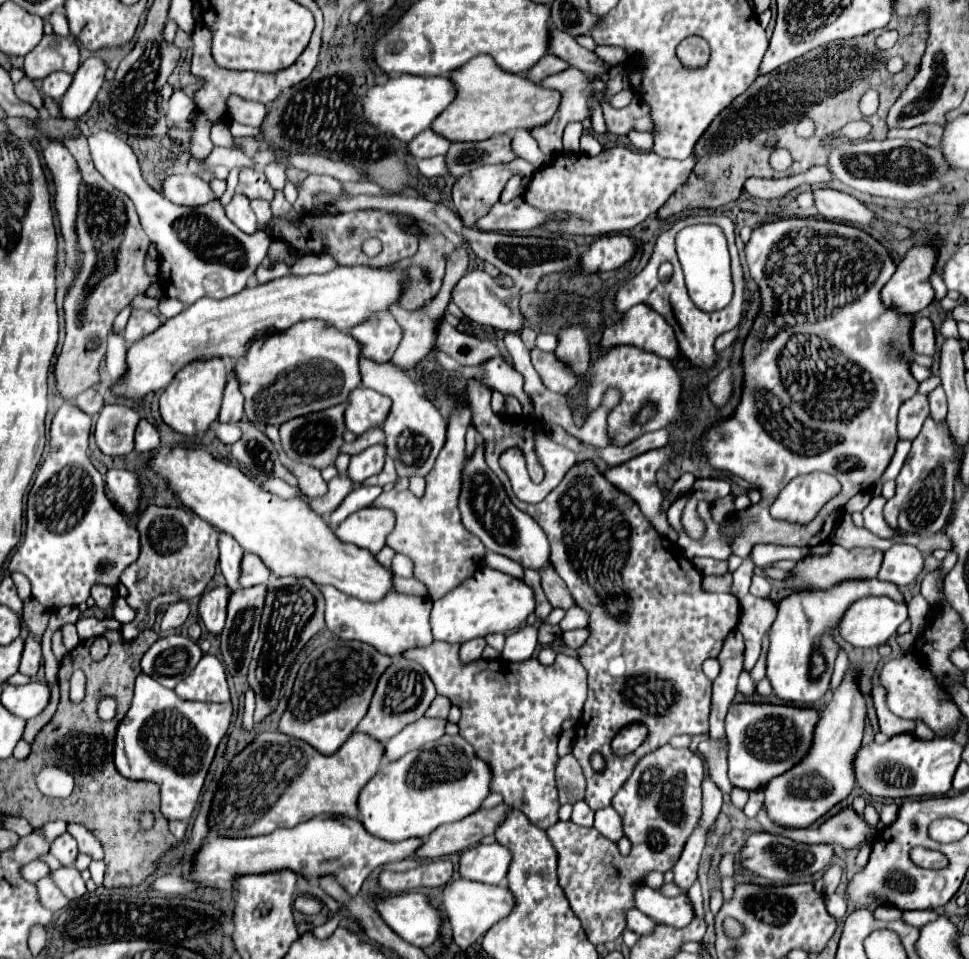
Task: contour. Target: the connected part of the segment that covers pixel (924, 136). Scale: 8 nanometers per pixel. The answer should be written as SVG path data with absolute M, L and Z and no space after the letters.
M920 125L920 127L918 127L918 139L920 139L924 145L936 147L936 145L940 145L940 137L942 137L940 125Z

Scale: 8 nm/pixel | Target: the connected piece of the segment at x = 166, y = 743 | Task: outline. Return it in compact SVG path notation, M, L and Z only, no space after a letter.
M140 673L136 677L134 701L120 721L114 745L116 769L130 779L152 779L162 791L162 815L172 819L190 819L200 797L206 773L218 745L230 729L232 703L196 703L180 699L172 689Z

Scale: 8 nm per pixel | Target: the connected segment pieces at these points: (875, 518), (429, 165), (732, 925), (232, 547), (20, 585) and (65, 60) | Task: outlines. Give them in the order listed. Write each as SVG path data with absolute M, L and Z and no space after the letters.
M877 496L871 499L870 503L862 512L864 519L864 527L868 531L872 531L874 535L878 537L884 537L884 539L892 539L894 535L904 535L900 531L894 531L888 527L888 523L884 521L883 507L887 500L882 496Z
M432 157L432 159L420 159L418 161L418 171L424 177L442 177L448 175L448 167L444 157Z
M726 917L722 925L724 925L724 933L728 935L728 939L736 939L736 937L744 935L744 927L736 919L732 919L732 917Z
M220 533L220 567L226 577L226 585L230 587L232 593L242 589L242 585L238 583L242 557L244 557L244 549L236 543L236 539L226 533Z
M12 573L10 577L12 577L12 581L14 581L16 589L18 589L18 595L26 601L30 597L30 581L22 573Z
M56 33L44 35L38 47L24 57L24 73L36 81L44 79L54 71L76 73L80 63L78 47L72 39L62 39Z

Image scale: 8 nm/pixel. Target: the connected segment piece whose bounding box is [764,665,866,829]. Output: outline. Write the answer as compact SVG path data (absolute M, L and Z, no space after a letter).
M850 665L844 673L842 683L832 691L832 701L824 707L822 717L814 731L814 743L806 759L772 779L766 787L766 809L772 821L782 827L810 827L814 821L824 817L832 807L842 803L854 789L852 761L862 743L862 731L866 721L866 699L858 685L860 667Z

